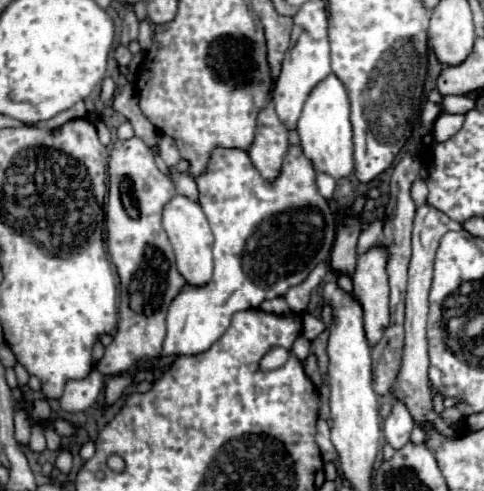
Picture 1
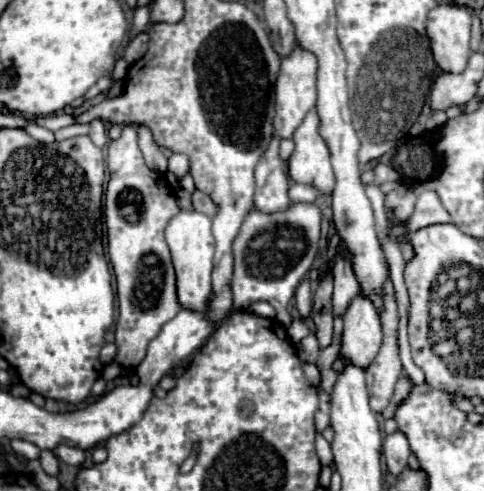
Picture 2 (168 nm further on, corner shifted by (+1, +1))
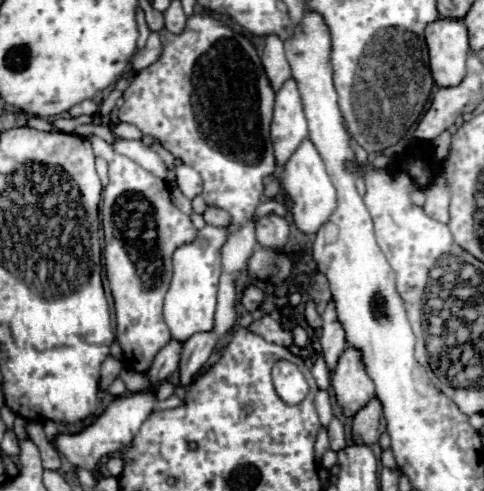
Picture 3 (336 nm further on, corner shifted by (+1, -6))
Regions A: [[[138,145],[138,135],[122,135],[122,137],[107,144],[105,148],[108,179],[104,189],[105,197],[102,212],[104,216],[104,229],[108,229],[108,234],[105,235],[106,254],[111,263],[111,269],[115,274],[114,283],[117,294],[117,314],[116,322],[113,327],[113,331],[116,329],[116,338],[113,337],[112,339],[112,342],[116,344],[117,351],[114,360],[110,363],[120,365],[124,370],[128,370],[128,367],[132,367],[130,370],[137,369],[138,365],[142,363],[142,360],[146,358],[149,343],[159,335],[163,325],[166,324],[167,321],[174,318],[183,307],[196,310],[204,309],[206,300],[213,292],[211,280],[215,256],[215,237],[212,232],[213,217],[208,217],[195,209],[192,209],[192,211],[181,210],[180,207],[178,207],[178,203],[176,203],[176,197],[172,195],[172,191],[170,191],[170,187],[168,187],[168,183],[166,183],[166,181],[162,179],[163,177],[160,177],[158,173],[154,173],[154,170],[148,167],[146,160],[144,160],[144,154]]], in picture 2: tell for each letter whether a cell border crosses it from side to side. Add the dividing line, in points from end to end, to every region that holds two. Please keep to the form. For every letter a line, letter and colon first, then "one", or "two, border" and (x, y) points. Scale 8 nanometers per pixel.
A: two, border (181, 210), (166, 224), (164, 239), (175, 273), (177, 300), (183, 306)

